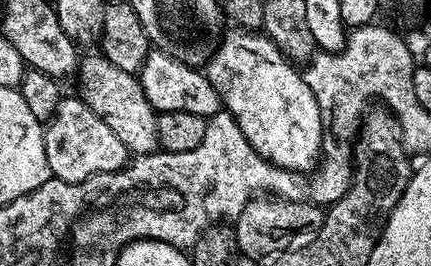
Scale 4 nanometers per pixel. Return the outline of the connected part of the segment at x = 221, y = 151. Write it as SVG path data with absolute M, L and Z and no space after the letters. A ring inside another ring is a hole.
M224 109L218 110L216 115L206 120L203 139L197 147L201 151L194 153L191 150L191 155L169 152L165 161L183 161L183 165L203 163L201 167L211 169L211 183L215 183L215 189L219 191L219 194L213 196L213 213L221 213L221 221L236 220L249 201L267 192L280 200L311 200L314 204L330 205L338 202L347 193L353 181L352 158L348 154L335 158L326 156L311 176L273 165L251 147L237 120ZM193 157L197 157L197 161L193 161Z

